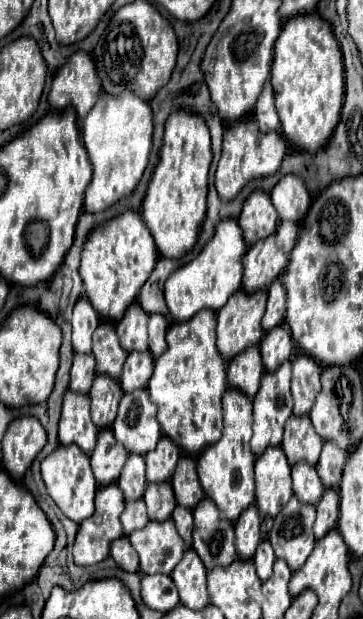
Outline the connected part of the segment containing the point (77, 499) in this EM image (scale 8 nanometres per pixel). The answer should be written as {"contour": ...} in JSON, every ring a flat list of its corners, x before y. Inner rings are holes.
{"contour":[[77,444,69,446,59,446,55,452,51,452,43,462,41,462,41,474,43,482,47,486,47,494,53,498,53,502,59,506,59,510,69,518,81,524,93,514,93,498,97,492,97,482,93,478,91,466,89,466,89,456,77,448]]}

